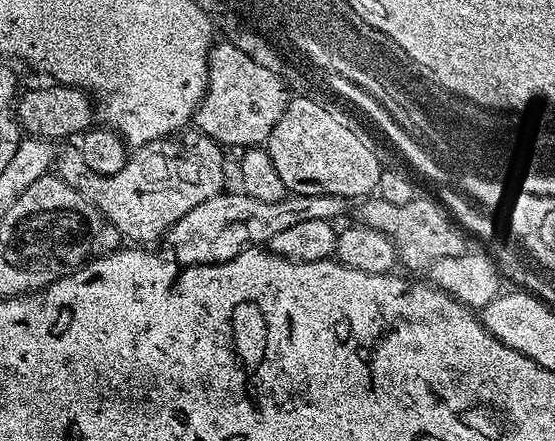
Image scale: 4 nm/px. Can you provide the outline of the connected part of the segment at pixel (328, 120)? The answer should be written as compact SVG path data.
M314 97L291 98L280 121L276 121L276 129L272 129L272 133L266 138L264 146L272 157L272 165L276 165L276 173L280 173L280 181L284 181L287 192L295 195L334 194L351 201L373 196L377 192L384 163L378 160L377 153L357 135L355 128L340 125L328 113L326 105L318 104L317 101L319 100Z

